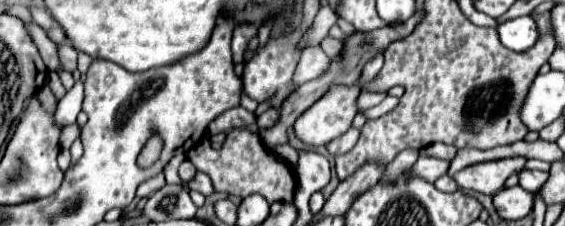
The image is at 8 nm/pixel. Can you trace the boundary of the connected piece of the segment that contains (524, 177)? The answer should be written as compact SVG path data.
M523 169L519 173L519 185L531 193L535 193L539 187L543 187L543 183L547 181L549 173L543 173L543 171L529 171L529 169Z

